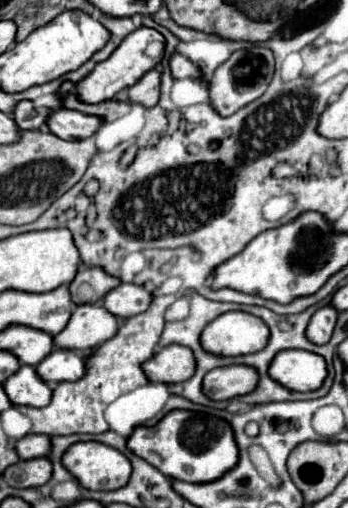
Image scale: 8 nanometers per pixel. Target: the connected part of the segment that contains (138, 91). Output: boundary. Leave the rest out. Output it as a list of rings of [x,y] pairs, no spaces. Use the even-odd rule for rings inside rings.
[[[149,71],[145,73],[135,85],[127,89],[129,103],[137,103],[143,107],[153,107],[159,101],[159,73]]]

